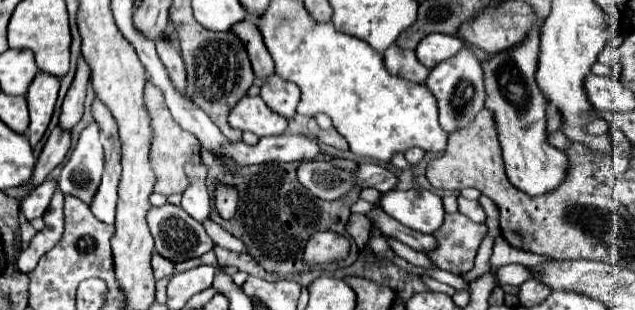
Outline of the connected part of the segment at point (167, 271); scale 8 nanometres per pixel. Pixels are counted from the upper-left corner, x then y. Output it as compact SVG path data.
M158 252L152 254L152 268L154 268L154 278L160 280L160 278L168 278L172 276L174 272L174 264L170 260L164 260Z

